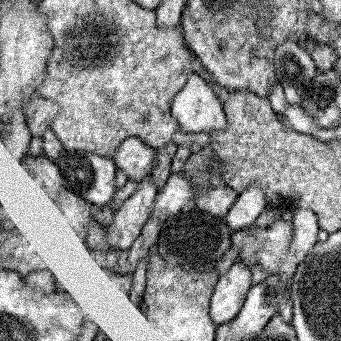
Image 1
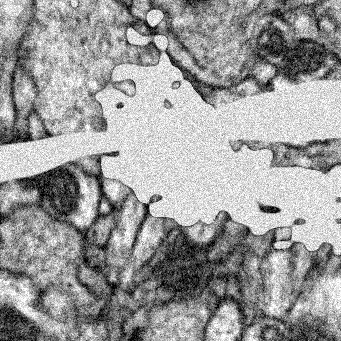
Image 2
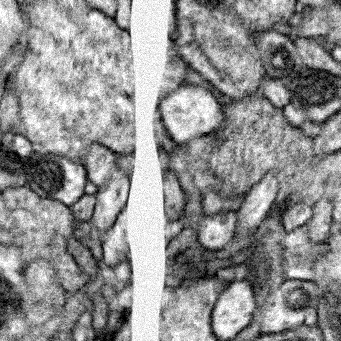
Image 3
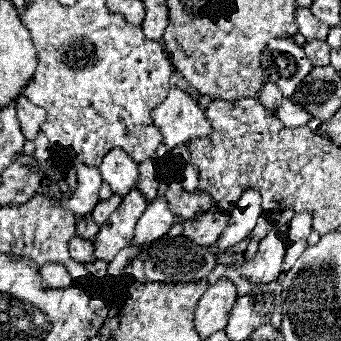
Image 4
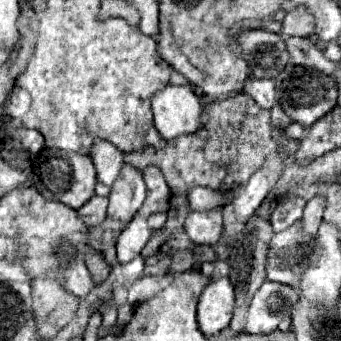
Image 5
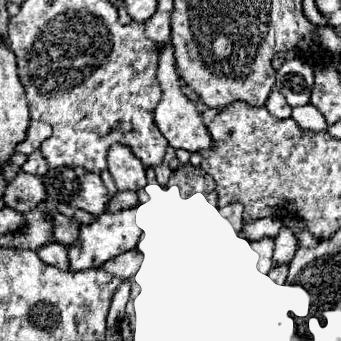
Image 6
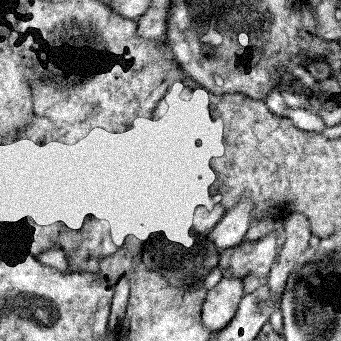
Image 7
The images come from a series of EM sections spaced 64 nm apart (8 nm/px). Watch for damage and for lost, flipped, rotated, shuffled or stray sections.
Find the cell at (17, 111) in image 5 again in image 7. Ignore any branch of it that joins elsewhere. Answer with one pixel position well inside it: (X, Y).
(34, 133)

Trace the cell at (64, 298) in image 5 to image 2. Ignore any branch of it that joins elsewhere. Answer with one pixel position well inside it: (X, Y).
(57, 303)

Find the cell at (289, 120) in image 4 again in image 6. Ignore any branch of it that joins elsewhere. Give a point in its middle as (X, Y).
(309, 118)

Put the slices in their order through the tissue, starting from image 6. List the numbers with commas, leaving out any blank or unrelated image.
6, 7, 1, 4, 2, 3, 5

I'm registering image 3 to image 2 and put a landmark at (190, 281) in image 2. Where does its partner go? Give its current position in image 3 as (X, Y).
(199, 272)

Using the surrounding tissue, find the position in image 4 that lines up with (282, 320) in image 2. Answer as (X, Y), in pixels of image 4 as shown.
(281, 281)

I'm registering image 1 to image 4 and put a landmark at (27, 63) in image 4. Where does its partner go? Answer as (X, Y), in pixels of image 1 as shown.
(44, 51)

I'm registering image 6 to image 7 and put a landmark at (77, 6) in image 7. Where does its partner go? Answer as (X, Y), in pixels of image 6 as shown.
(82, 0)

